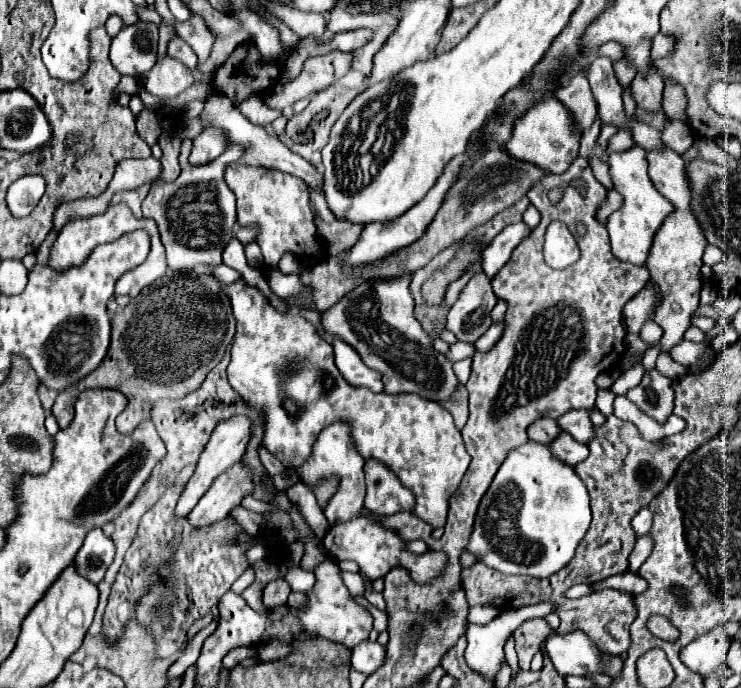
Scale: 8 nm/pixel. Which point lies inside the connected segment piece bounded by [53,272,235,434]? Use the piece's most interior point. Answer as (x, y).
(164, 342)

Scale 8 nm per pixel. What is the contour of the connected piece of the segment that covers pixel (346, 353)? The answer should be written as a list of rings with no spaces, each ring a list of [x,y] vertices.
[[[335,336],[333,340],[333,348],[335,348],[335,366],[339,368],[341,376],[355,388],[369,388],[371,392],[383,392],[383,382],[381,382],[381,374],[369,366],[363,364],[359,352],[347,344],[345,340],[341,340],[339,336]]]

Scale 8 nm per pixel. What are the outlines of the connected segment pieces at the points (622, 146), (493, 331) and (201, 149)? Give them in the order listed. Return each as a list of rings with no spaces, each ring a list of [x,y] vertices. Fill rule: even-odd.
[[[619,130],[611,140],[609,140],[609,148],[607,148],[607,154],[611,152],[623,152],[627,148],[631,148],[635,142],[631,140],[631,134],[627,130]]]
[[[501,320],[501,322],[495,322],[495,324],[475,342],[475,350],[491,350],[493,344],[501,338],[503,330],[505,330],[505,322],[503,322],[503,320]]]
[[[207,128],[201,136],[193,140],[193,150],[191,150],[191,164],[207,164],[221,156],[229,146],[227,132],[221,128]]]

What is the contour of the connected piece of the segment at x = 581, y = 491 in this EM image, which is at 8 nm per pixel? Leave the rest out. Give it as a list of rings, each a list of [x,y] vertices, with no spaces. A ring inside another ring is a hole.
[[[527,440],[523,446],[517,446],[507,454],[497,476],[493,478],[493,484],[485,492],[479,504],[475,528],[467,550],[473,552],[481,562],[503,574],[527,574],[535,578],[549,578],[571,562],[579,542],[583,540],[589,528],[589,522],[589,494],[575,468],[553,456],[549,444]]]

